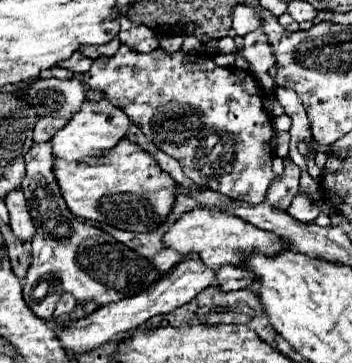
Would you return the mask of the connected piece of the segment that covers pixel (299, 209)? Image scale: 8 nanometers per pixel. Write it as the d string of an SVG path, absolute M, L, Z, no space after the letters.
M296 195L294 201L292 201L292 205L290 205L286 211L288 211L296 221L308 223L308 221L312 221L314 217L318 217L318 213L322 213L322 211L330 213L330 205L328 205L328 201L318 201L318 203L314 203L314 201L310 201L310 199L302 197L302 195Z

